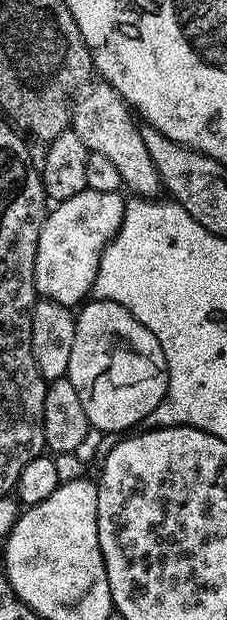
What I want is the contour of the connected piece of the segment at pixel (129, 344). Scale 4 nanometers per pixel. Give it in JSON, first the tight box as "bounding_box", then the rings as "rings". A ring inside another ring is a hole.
{"bounding_box":[67,298,169,433],"rings":[[[93,298],[82,303],[79,311],[75,316],[75,343],[71,345],[67,378],[79,393],[79,402],[83,402],[83,410],[96,431],[98,428],[101,432],[128,433],[144,422],[147,414],[155,410],[155,406],[159,406],[165,391],[169,389],[169,367],[165,361],[163,346],[159,346],[159,338],[155,338],[155,334],[151,334],[151,330],[147,330],[143,322],[137,321],[127,309],[113,301]]]}

